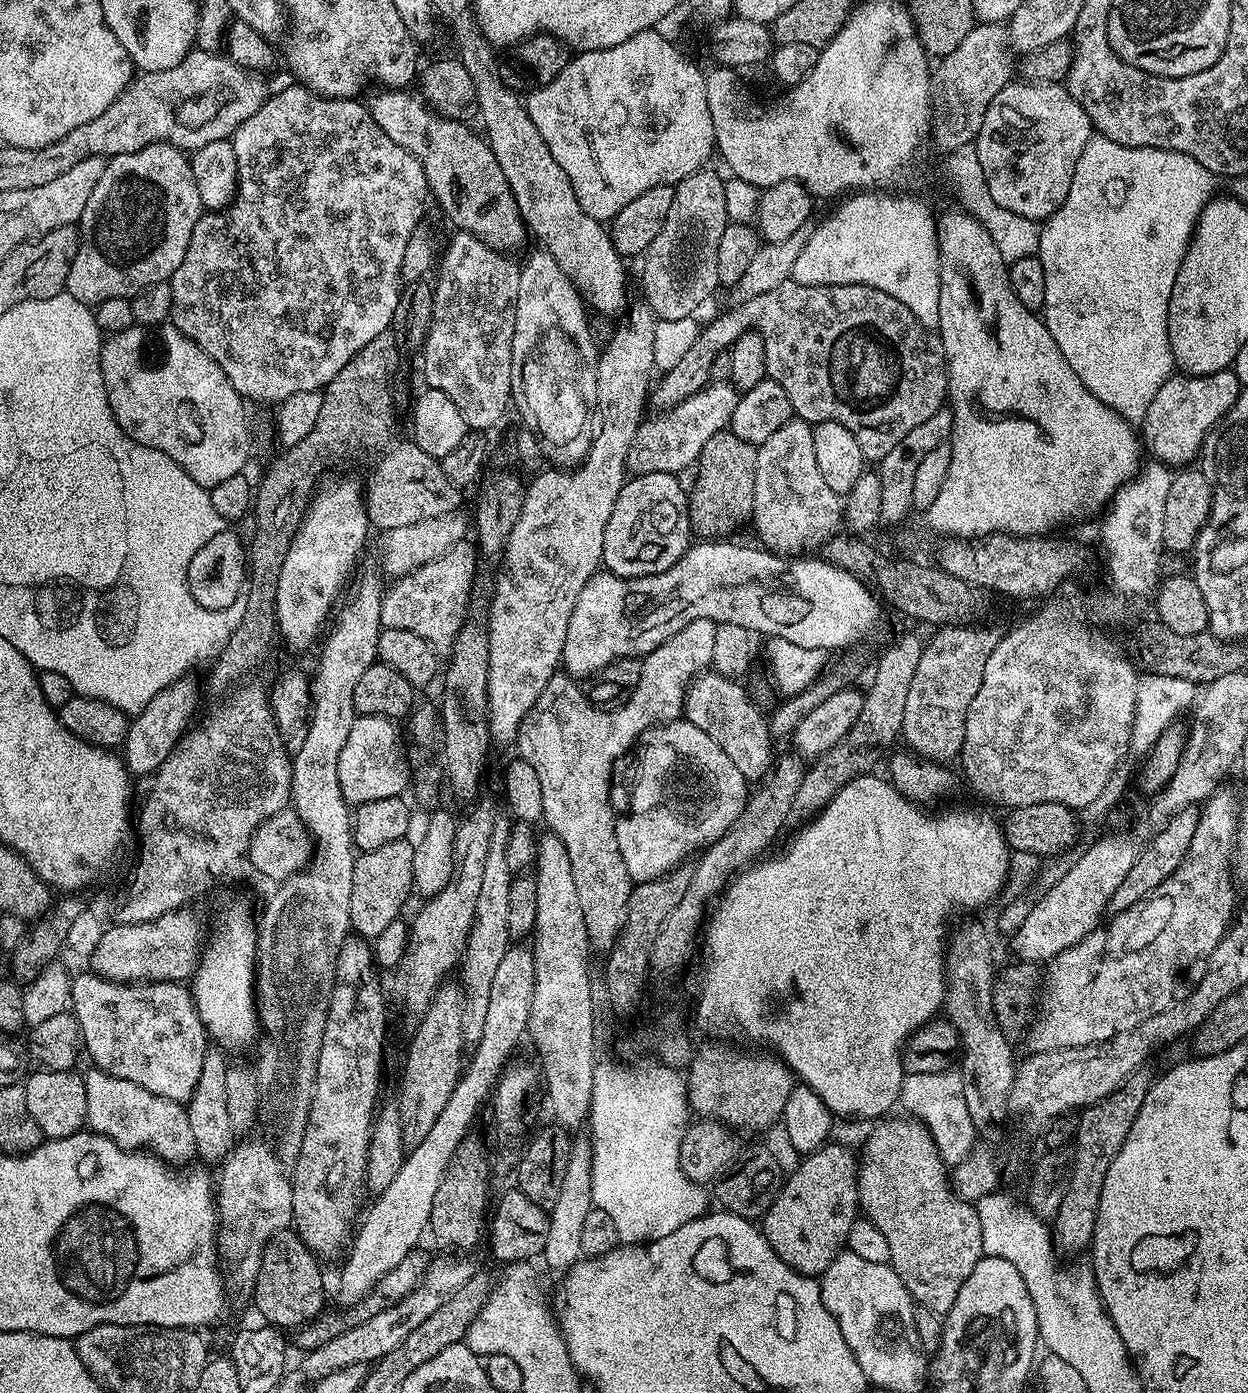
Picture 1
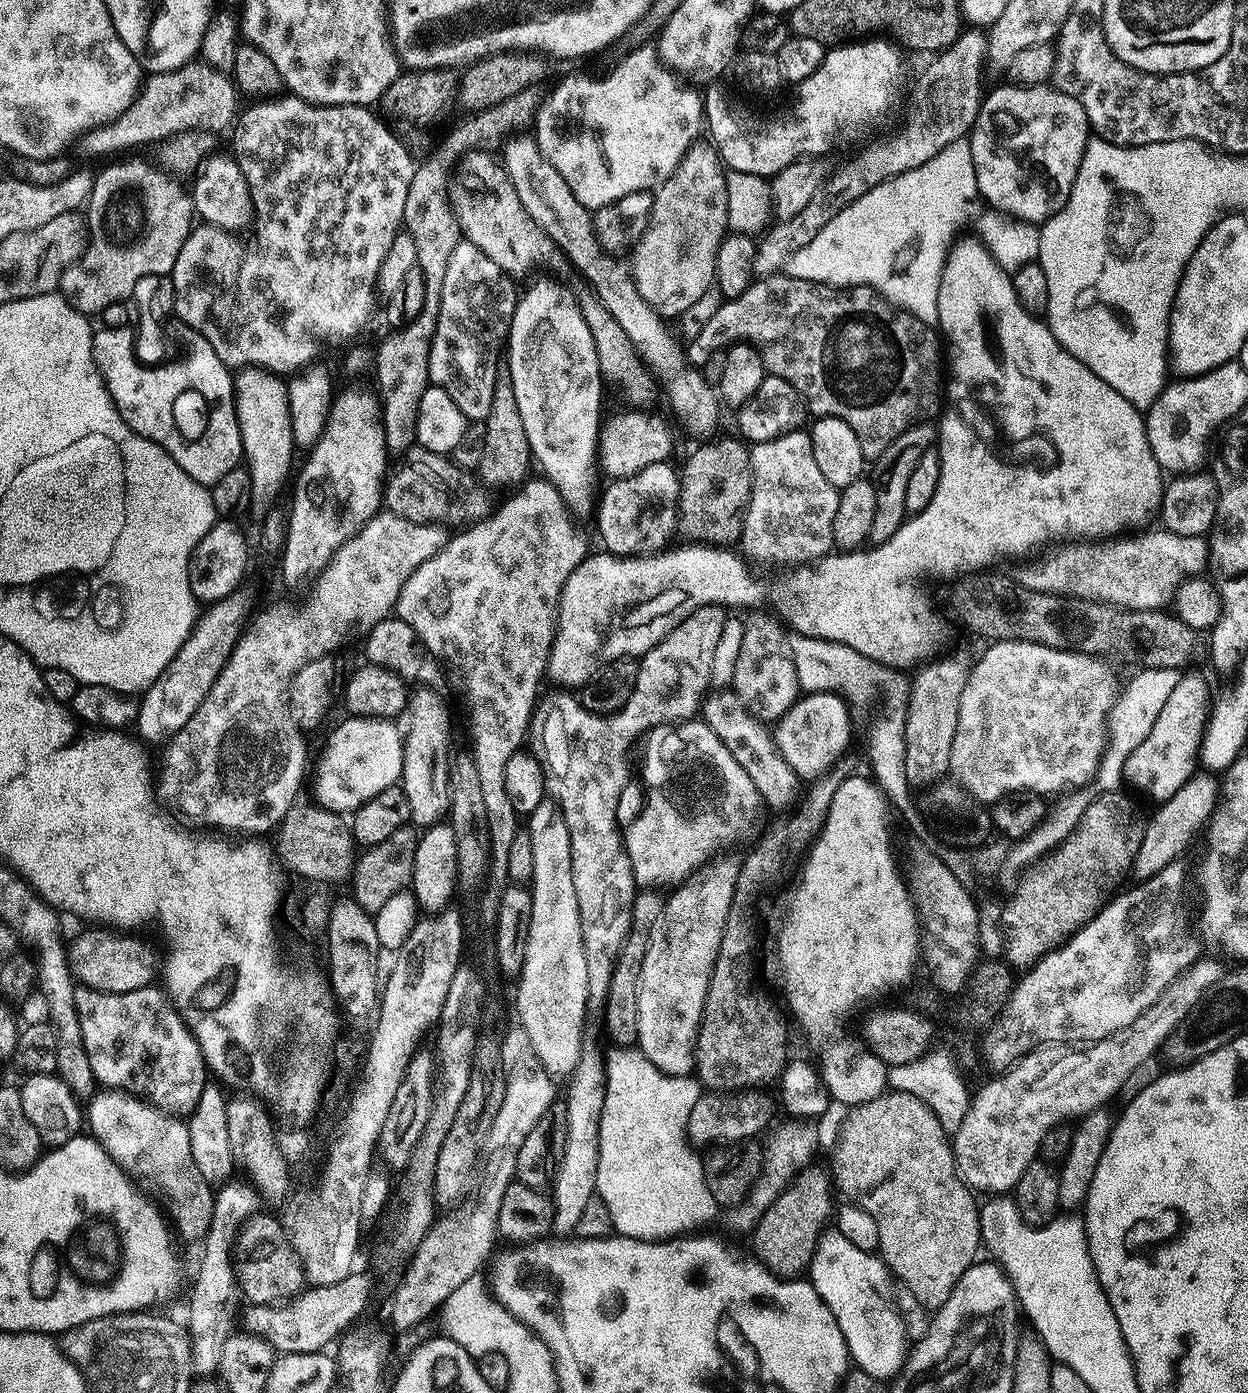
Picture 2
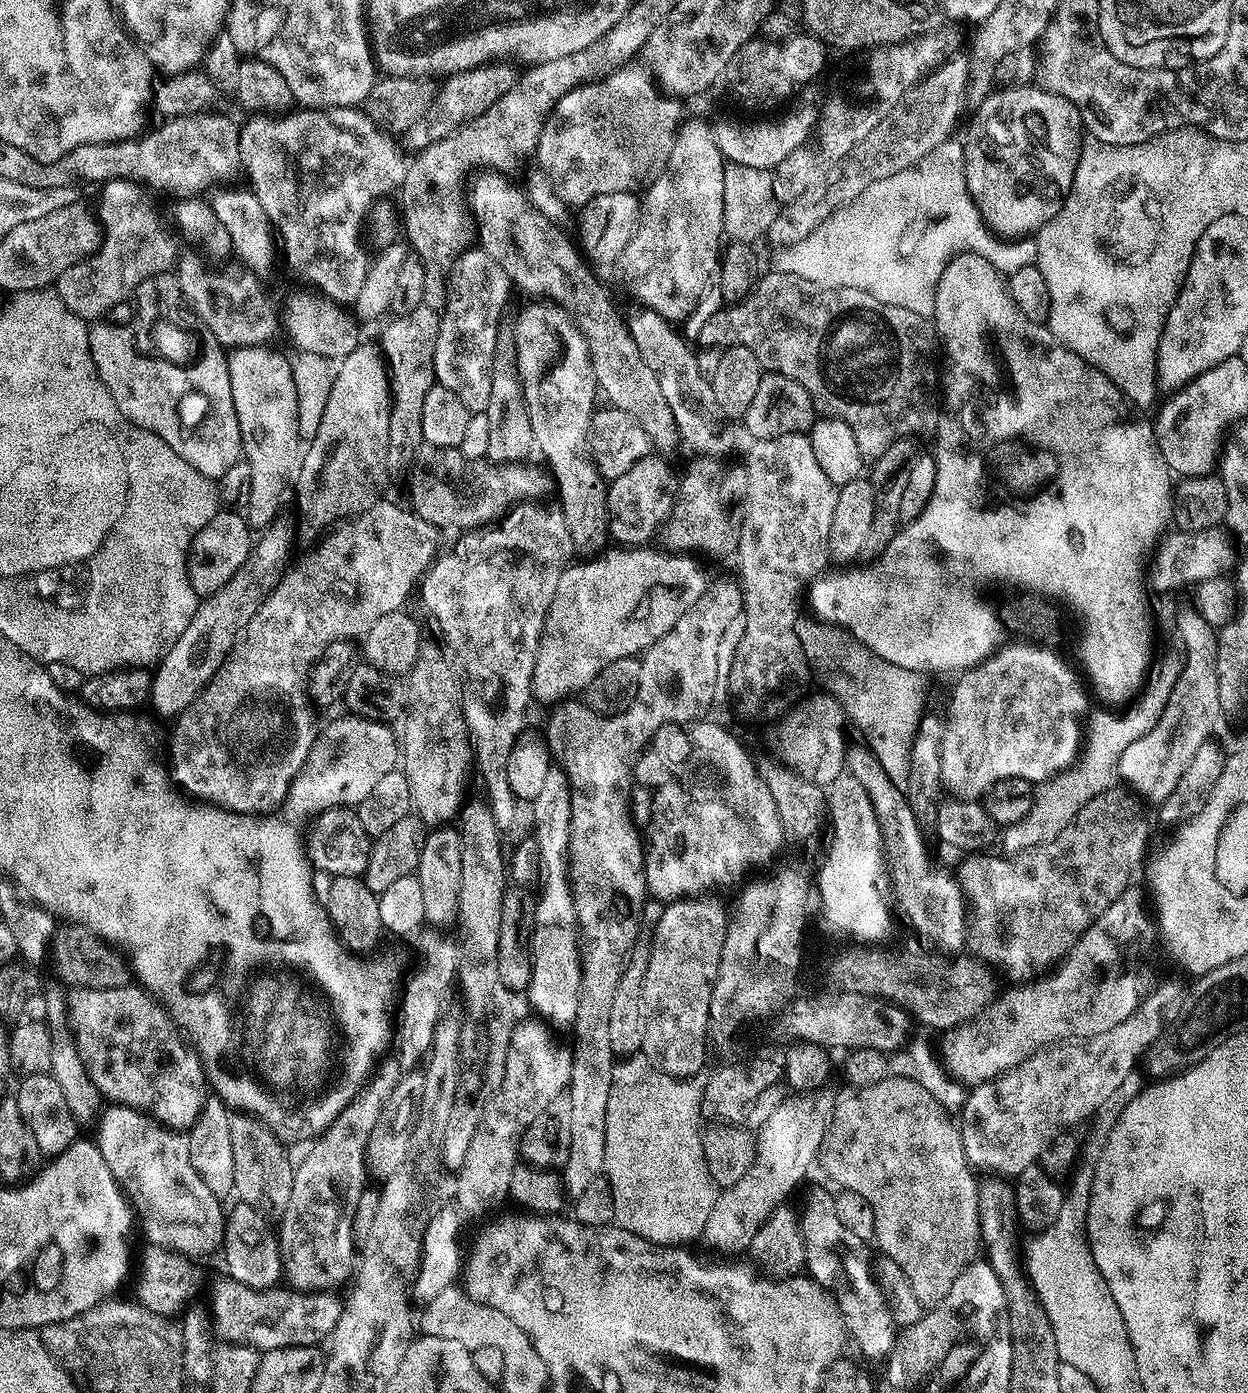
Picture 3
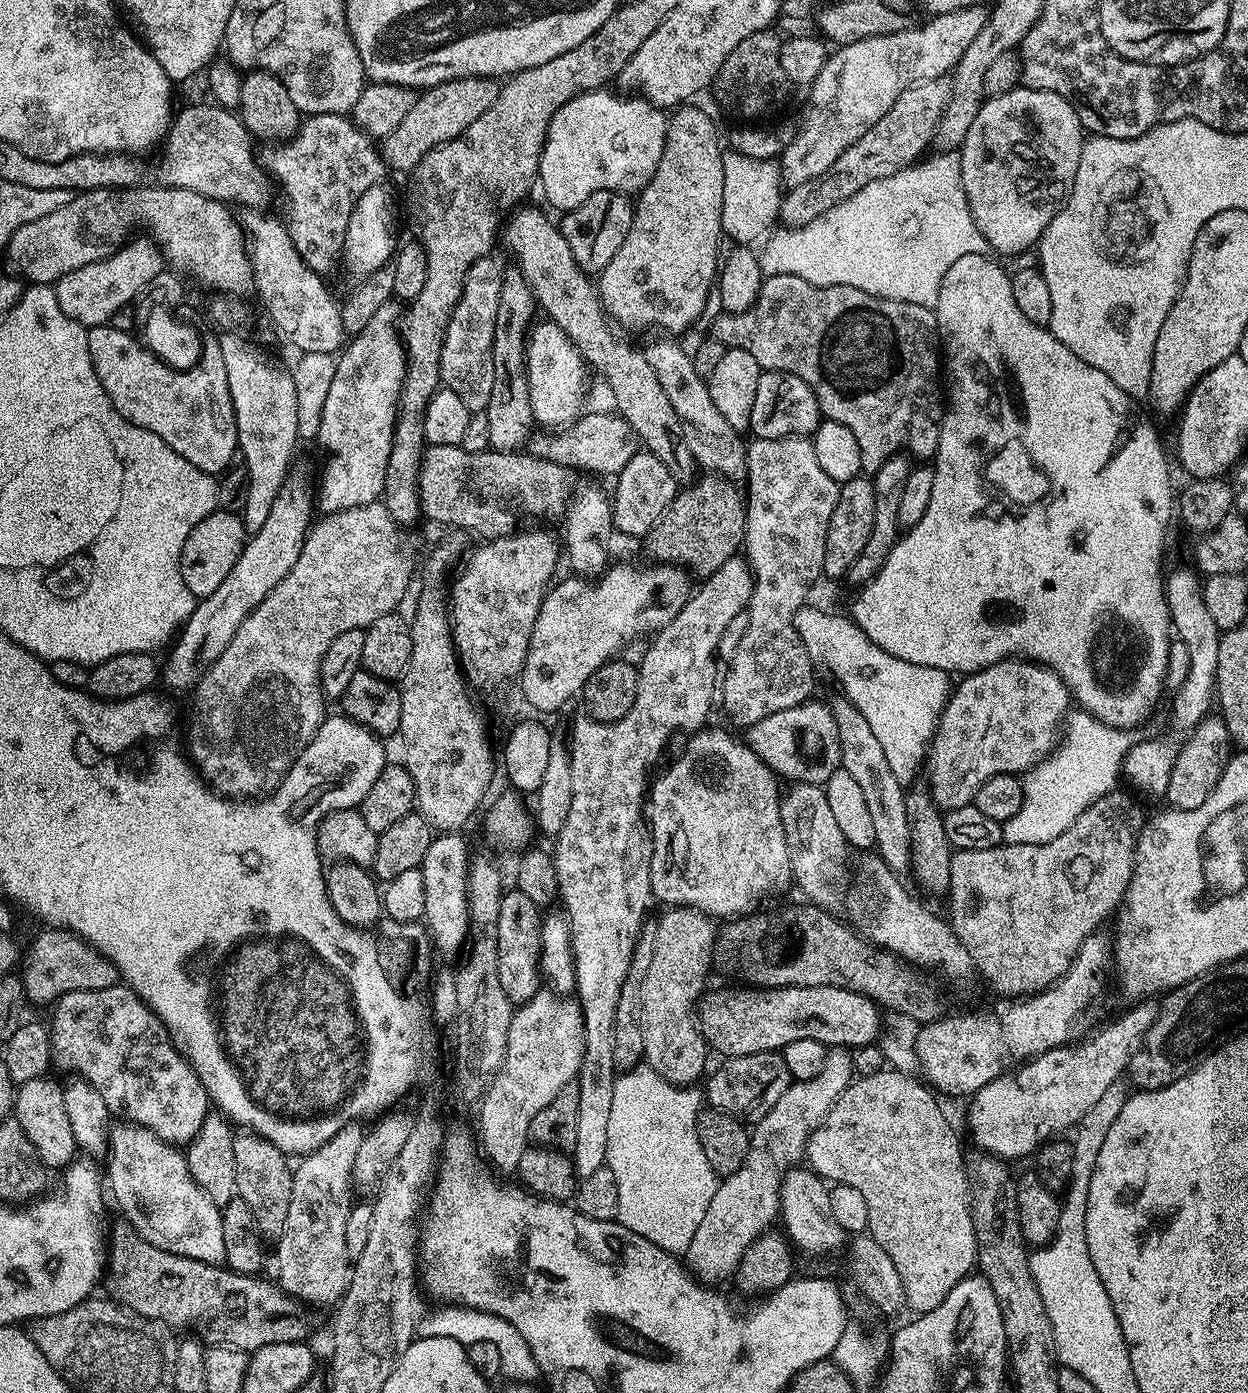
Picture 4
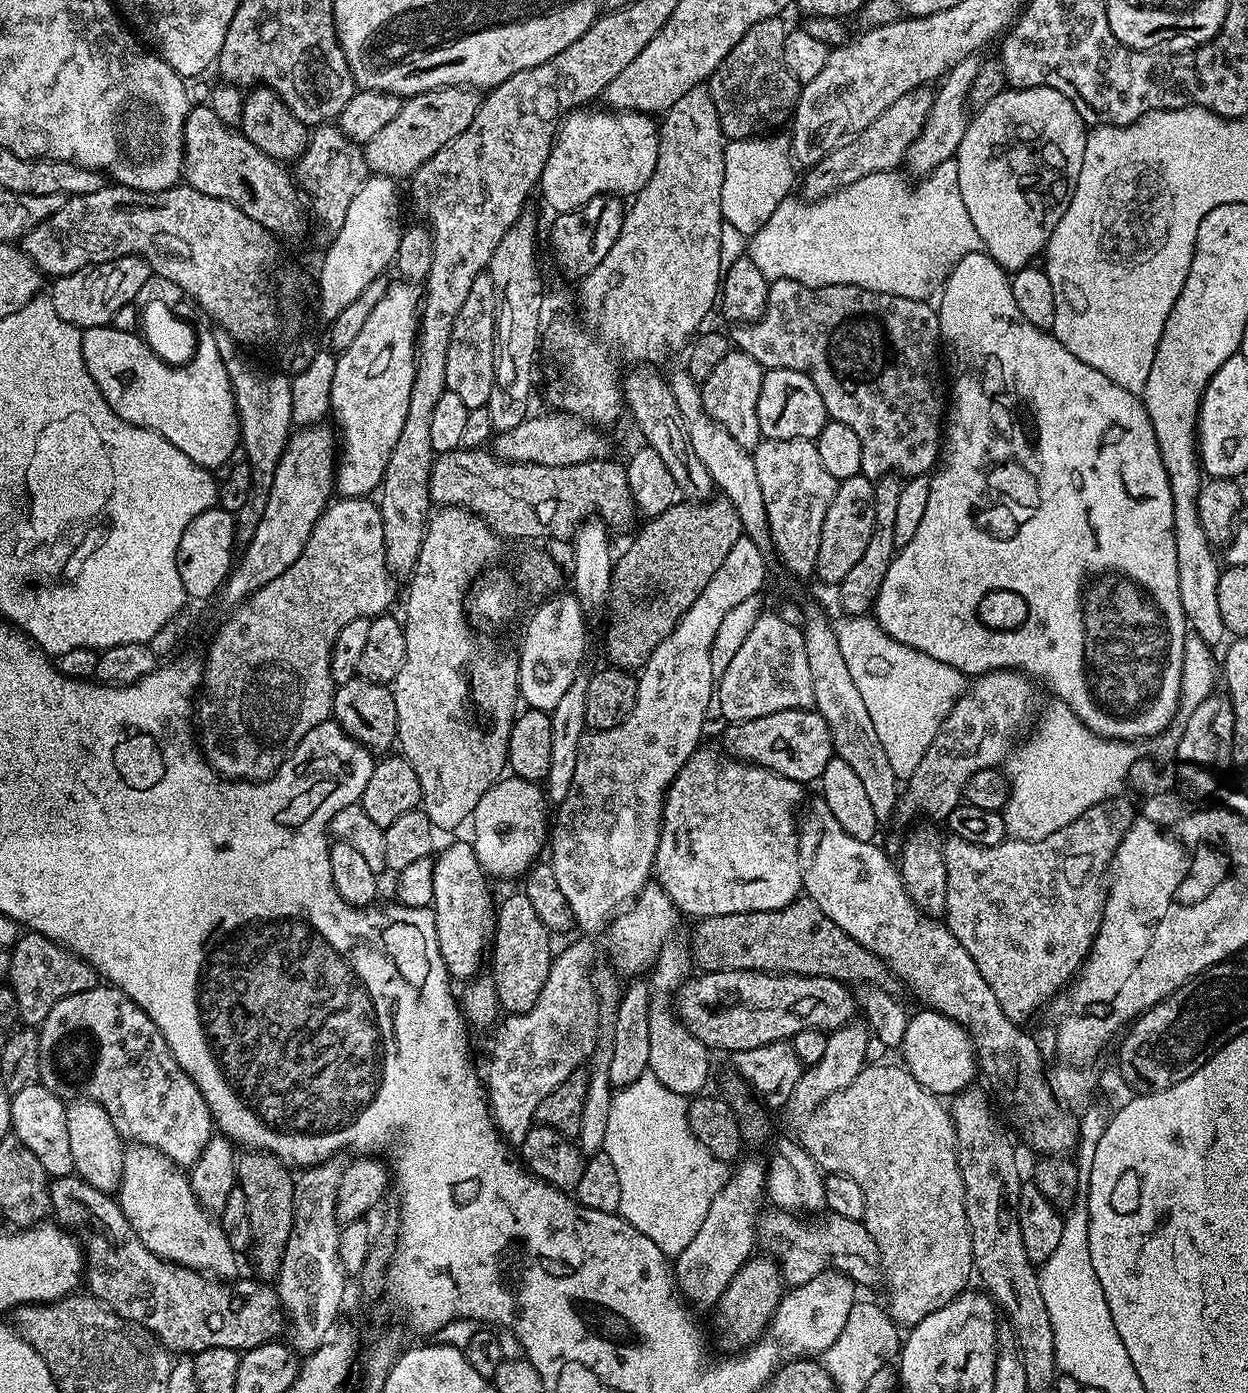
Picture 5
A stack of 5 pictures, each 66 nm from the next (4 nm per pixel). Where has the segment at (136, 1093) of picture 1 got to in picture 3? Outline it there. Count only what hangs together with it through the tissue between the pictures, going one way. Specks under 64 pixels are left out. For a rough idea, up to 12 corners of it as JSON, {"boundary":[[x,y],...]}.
{"boundary":[[124,1104],[94,1143],[151,1243],[217,1251],[226,1216],[187,1135]]}

